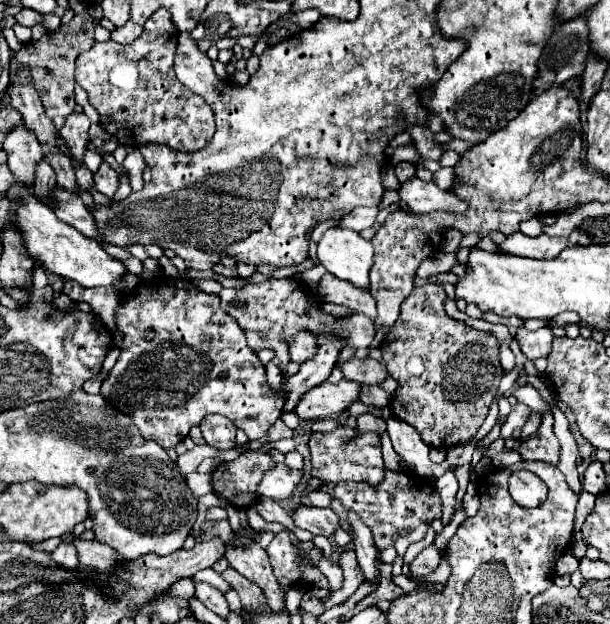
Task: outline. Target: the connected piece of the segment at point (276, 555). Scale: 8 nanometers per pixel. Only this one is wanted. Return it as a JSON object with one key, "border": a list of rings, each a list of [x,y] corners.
{"border":[[[285,531],[275,535],[275,539],[267,547],[267,553],[271,559],[273,573],[285,593],[291,589],[291,585],[297,585],[303,579],[301,563],[311,561],[311,565],[317,567],[321,555],[323,555],[323,551],[319,547],[313,547],[309,551],[295,547]]]}

